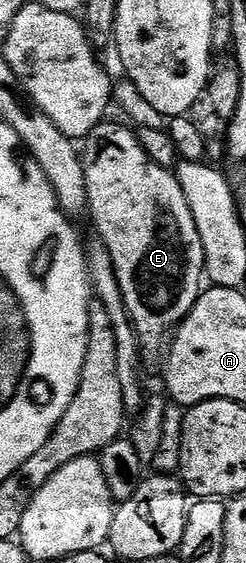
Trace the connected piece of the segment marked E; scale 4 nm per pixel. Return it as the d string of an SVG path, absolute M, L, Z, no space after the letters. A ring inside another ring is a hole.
M102 122L90 133L87 137L89 148L83 151L85 188L89 198L87 211L90 216L93 214L96 234L110 251L115 281L121 290L119 299L129 314L133 330L141 337L161 335L164 331L172 332L188 317L202 293L201 281L203 283L205 274L203 243L176 174L172 170L164 171L128 126L120 127L117 123L109 122Z

